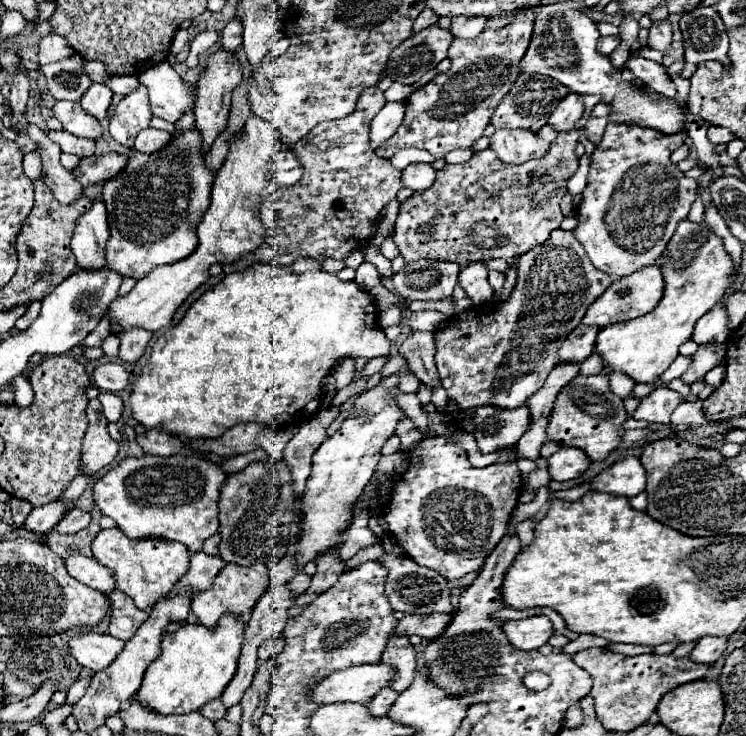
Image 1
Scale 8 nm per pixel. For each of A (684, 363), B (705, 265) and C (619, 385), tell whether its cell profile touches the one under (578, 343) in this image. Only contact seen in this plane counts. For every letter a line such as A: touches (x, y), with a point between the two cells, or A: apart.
A: apart
B: touches (595, 340)
C: apart

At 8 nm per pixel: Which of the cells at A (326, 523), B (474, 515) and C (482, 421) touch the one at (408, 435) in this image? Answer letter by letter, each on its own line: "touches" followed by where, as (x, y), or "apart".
A: touches (398, 423)
B: touches (416, 445)
C: apart

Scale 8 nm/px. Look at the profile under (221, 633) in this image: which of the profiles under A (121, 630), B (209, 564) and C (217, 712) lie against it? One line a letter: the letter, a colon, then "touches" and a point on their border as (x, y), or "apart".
A: apart
B: apart
C: touches (207, 701)

